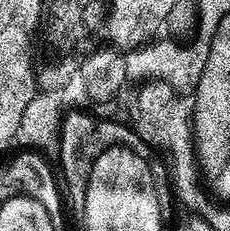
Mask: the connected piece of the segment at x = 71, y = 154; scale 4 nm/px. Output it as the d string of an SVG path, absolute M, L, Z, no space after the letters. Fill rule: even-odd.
M78 110L72 111L67 111L63 115L56 154L60 158L60 166L62 168L60 174L69 207L71 204L76 209L76 212L80 212L83 211L85 206L86 189L89 186L90 173L93 170L94 162L97 161L98 155L118 145L124 149L137 150L138 137L135 129L127 124L116 123L107 118L100 118L89 111L86 111L87 113Z

